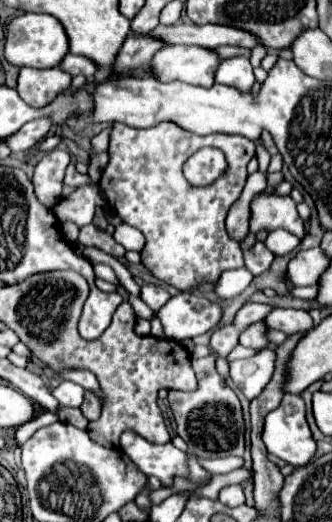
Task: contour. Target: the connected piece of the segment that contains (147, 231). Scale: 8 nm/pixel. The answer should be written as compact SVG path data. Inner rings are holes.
M161 122L145 130L113 124L109 154L111 160L99 186L121 220L143 232L147 240L141 252L143 264L155 278L187 292L197 284L217 282L225 270L243 266L241 246L229 238L225 218L245 186L247 164L255 156L255 144L251 140L225 134L197 136L173 122ZM203 146L219 148L227 158L227 170L213 184L197 188L185 180L181 168Z

